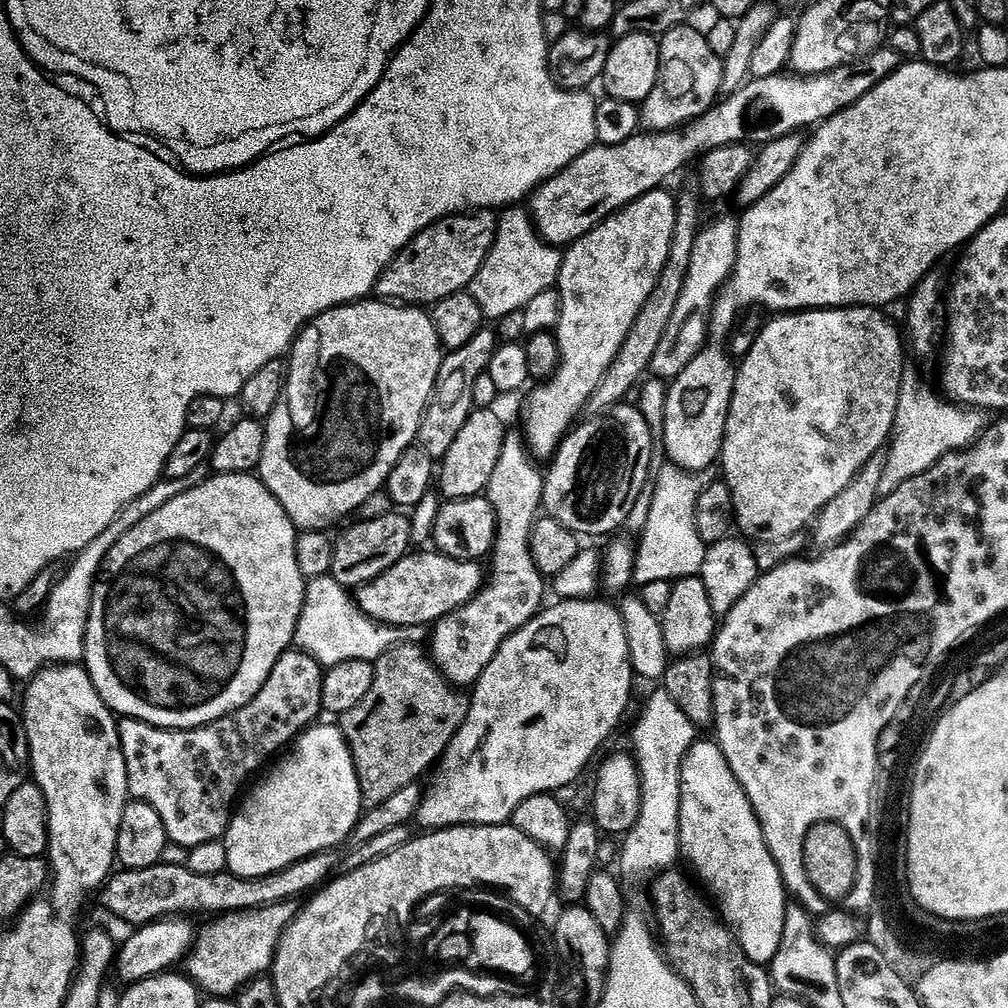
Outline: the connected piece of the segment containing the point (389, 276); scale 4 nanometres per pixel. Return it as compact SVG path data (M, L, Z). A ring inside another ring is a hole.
M477 209L444 217L424 228L385 268L375 286L375 295L389 302L434 306L454 293L465 291L495 242L498 219L493 209Z

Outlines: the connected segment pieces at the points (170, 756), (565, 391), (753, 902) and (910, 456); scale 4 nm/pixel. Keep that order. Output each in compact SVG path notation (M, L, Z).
M289 650L280 655L270 678L250 703L221 720L215 720L213 724L204 724L201 728L155 728L141 720L121 719L120 745L126 758L129 797L158 810L158 818L162 818L162 826L166 826L169 841L181 850L202 846L202 842L223 840L234 809L245 791L244 783L268 759L271 761L279 757L300 733L321 719L324 712L324 674L325 669L313 656L299 650Z
M655 188L653 192L647 192L642 198L630 202L623 210L615 212L610 219L587 232L583 238L567 245L563 253L558 281L560 317L554 329L556 348L560 351L560 365L556 368L556 376L538 385L524 404L522 435L537 461L551 461L565 443L564 435L568 427L575 422L580 411L583 413L587 409L588 401L598 390L608 368L618 358L635 319L646 305L666 266L675 232L677 197L672 192L664 191L668 190Z
M697 739L682 762L680 824L700 824L700 838L756 838L756 882L748 882L748 890L742 890L742 906L721 906L718 909L718 915L736 936L736 941L740 943L744 953L755 964L771 965L775 954L778 953L779 943L782 942L783 922L786 918L790 896L784 887L780 868L766 846L764 831L754 814L750 798L746 790L742 790L734 770L730 770L730 762L715 739Z
M912 364L904 366L903 374L900 375L898 406L895 407L895 426L888 444L883 472L876 482L879 497L889 496L898 490L902 482L909 481L936 465L946 453L968 448L988 430L990 416L985 409L966 408L942 399L938 394L937 396L916 367Z

